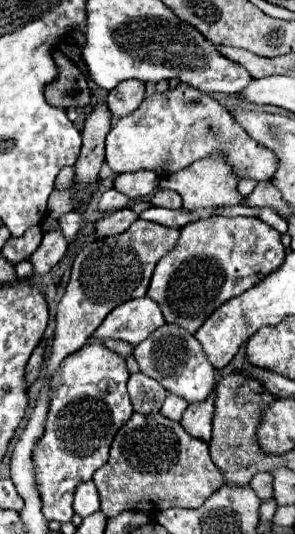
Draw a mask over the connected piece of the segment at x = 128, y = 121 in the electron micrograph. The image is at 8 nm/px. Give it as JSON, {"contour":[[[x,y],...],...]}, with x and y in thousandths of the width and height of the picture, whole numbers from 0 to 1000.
{"contour":[[[603,155],[556,174],[495,182],[441,215],[393,223],[359,257],[359,305],[386,324],[502,316],[536,331],[569,331],[725,283],[753,283],[766,290],[766,301],[800,316],[814,335],[854,331],[868,339],[902,339],[922,335],[942,316],[942,294],[908,275],[868,268],[786,223],[766,200],[631,155]]]}

